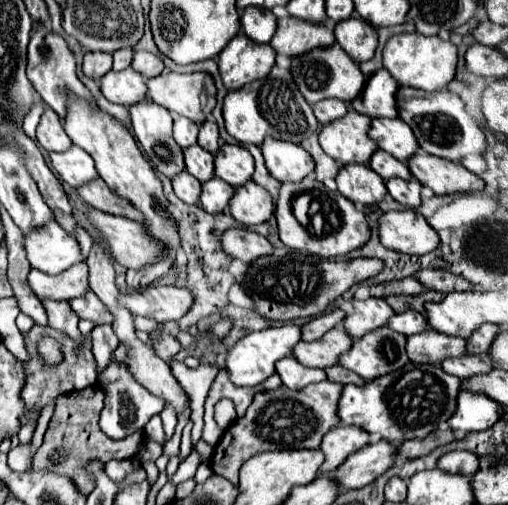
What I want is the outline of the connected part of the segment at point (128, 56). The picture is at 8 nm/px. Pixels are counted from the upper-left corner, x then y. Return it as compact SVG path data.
M120 49L120 51L116 51L114 53L114 71L128 69L130 63L132 63L132 55L134 55L132 49Z

